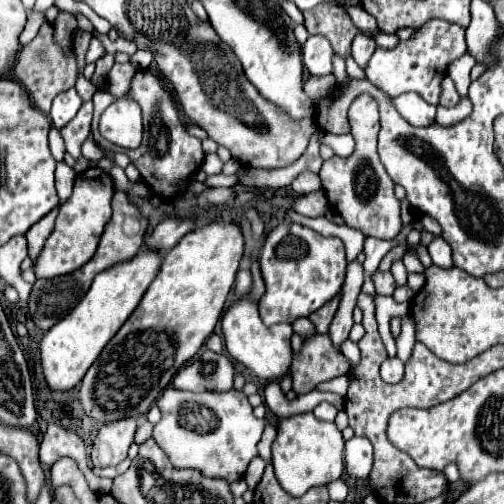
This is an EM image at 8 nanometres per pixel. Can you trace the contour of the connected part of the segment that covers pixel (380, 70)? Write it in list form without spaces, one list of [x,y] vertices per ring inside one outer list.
[[[433,18],[421,26],[411,40],[399,42],[393,50],[377,48],[369,60],[369,68],[365,68],[365,74],[369,74],[369,82],[373,86],[389,96],[417,92],[425,102],[439,104],[441,80],[447,76],[447,66],[465,54],[465,48],[465,30],[461,26]]]

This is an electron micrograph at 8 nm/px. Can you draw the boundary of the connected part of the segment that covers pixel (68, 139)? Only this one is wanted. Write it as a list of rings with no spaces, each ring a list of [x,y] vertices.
[[[83,102],[77,116],[59,130],[61,138],[65,140],[65,148],[73,158],[81,156],[81,144],[91,132],[91,116],[93,116],[93,104]]]

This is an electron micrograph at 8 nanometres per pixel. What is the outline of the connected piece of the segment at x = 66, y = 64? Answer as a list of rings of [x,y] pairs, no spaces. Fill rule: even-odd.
[[[43,24],[39,34],[25,46],[21,46],[19,50],[19,56],[17,56],[17,62],[13,66],[13,74],[15,78],[19,78],[23,82],[23,86],[29,90],[31,98],[35,100],[37,108],[41,112],[49,112],[51,108],[51,102],[53,98],[59,94],[59,92],[65,92],[69,88],[75,86],[77,82],[77,60],[75,60],[75,54],[63,54],[63,48],[55,42],[55,34],[53,34],[53,26],[51,24]],[[45,50],[45,54],[43,54]]]

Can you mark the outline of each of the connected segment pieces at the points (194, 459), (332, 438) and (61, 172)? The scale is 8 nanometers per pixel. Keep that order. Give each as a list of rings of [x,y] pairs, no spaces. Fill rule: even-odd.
[[[167,386],[157,400],[161,410],[161,422],[153,428],[153,438],[169,454],[171,462],[179,468],[197,468],[203,474],[225,478],[227,482],[241,480],[249,462],[257,456],[257,442],[263,434],[265,422],[253,416],[253,408],[247,402],[247,396],[235,388],[227,392],[183,392],[173,386]]]
[[[313,412],[281,418],[277,426],[277,438],[273,440],[273,470],[281,488],[291,496],[305,494],[313,486],[323,486],[339,480],[345,470],[343,460],[343,436],[333,422],[323,422],[313,416]]]
[[[65,162],[57,164],[57,192],[61,202],[65,202],[73,190],[73,182],[75,182],[75,170],[69,168]]]

